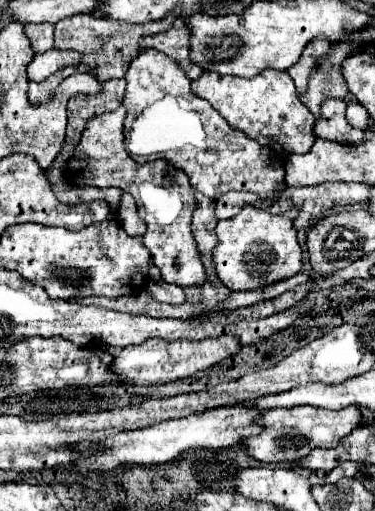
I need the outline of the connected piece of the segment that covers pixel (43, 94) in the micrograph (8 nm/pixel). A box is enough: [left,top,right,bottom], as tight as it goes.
[29,71,65,105]

